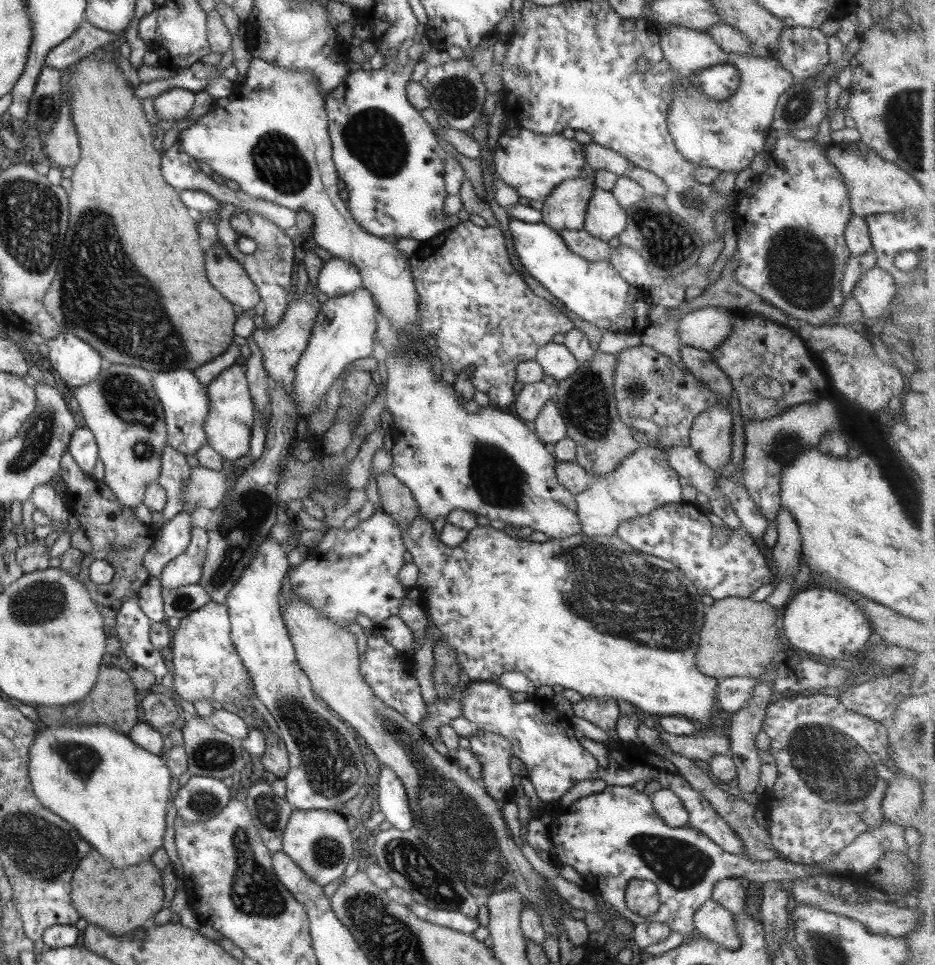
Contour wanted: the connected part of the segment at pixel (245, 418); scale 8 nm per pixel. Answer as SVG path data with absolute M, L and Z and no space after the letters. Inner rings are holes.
M235 363L223 370L207 387L207 391L210 398L210 411L204 421L204 430L208 436L208 445L226 460L235 461L246 456L250 451L254 405L244 366Z

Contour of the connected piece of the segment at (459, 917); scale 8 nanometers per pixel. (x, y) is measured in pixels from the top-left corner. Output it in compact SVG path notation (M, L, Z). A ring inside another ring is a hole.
M414 900L408 904L408 909L424 921L451 928L452 930L468 935L472 934L476 930L476 927L479 926L477 918L469 917L462 912L448 912L448 910L444 909L433 909L428 905L418 904Z

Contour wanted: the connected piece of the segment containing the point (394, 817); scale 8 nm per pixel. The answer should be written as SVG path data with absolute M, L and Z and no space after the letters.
M382 764L378 778L378 806L386 822L395 829L410 830L414 826L414 814L408 802L408 795L402 781L392 768Z

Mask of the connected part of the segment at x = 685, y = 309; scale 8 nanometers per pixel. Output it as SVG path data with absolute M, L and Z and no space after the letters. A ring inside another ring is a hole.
M733 257L727 261L719 278L712 283L701 296L682 302L677 308L670 308L666 319L674 317L676 313L684 316L690 311L698 310L704 306L731 309L737 312L747 312L766 317L778 325L788 326L788 313L773 307L760 295L748 290L745 286L733 279L733 272L737 268L738 260Z

